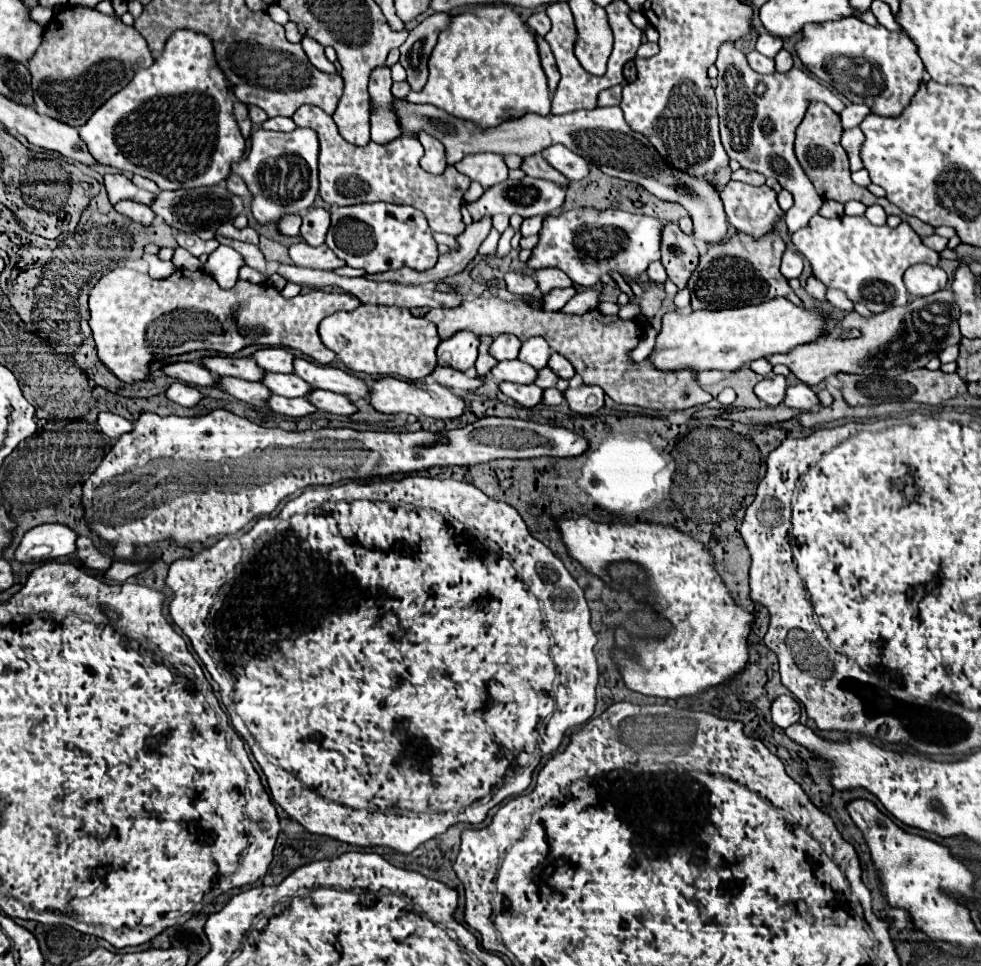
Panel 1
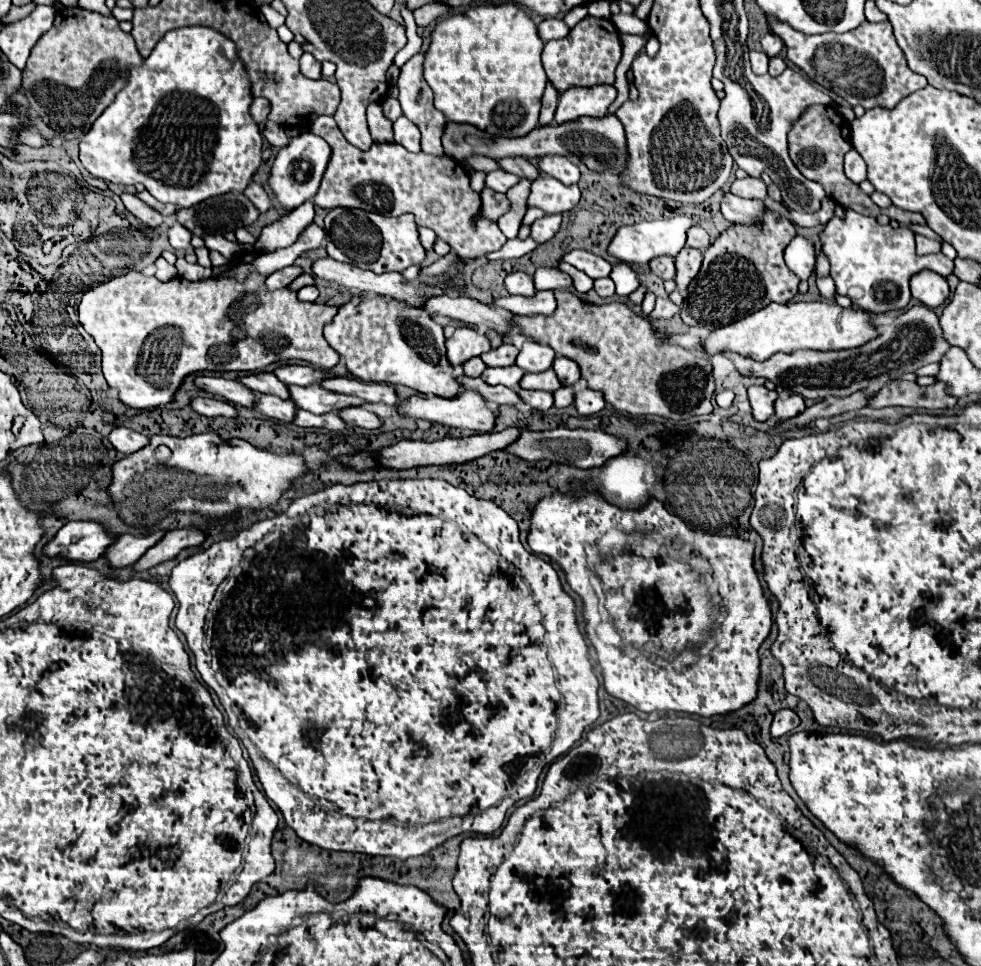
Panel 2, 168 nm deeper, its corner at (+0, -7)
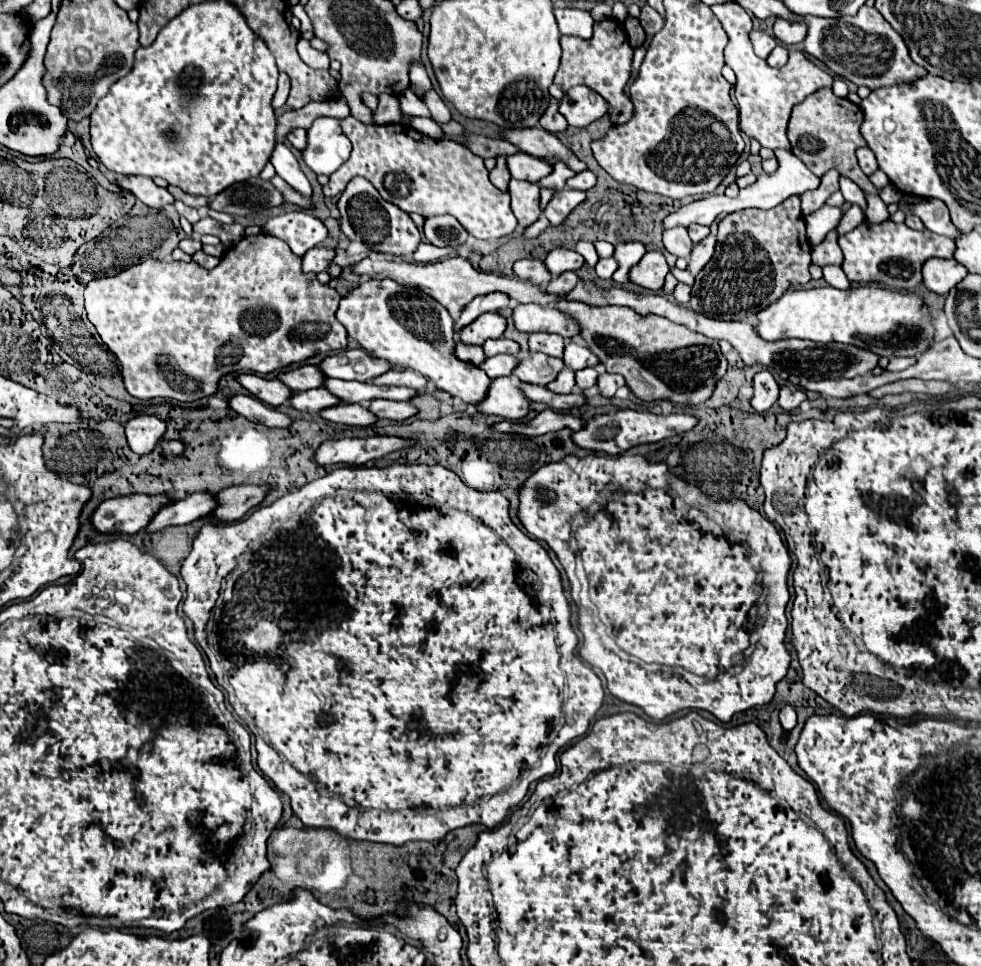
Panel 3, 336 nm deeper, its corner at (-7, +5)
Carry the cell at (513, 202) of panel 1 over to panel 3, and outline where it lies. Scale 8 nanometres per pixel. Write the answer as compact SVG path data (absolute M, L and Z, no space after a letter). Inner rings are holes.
M583 170L583 172L579 172L567 180L567 188L577 188L583 192L593 188L593 186L595 186L595 174L591 170Z

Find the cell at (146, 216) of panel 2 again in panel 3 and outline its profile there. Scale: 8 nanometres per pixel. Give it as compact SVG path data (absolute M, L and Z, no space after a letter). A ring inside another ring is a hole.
M121 176L117 180L117 184L129 192L133 192L143 204L151 206L151 208L163 208L165 204L173 204L175 198L165 190L165 188L159 188L151 178L143 178L143 176Z

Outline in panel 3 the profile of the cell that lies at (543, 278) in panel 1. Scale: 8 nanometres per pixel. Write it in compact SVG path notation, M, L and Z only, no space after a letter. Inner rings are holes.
M555 248L545 258L545 266L553 276L559 276L567 270L579 270L583 266L583 262L585 262L583 256L569 248Z

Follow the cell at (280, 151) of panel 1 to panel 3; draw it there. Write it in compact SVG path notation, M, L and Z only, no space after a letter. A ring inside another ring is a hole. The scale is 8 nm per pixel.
M317 118L307 130L303 162L317 174L331 176L351 154L351 142L341 132L337 118Z

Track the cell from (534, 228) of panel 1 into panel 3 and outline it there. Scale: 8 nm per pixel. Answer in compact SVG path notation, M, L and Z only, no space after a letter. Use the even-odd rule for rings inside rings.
M561 190L561 192L555 192L551 202L547 204L547 208L543 210L543 214L547 216L547 220L551 222L551 226L559 226L567 216L569 212L585 200L585 192L579 192L579 190Z

